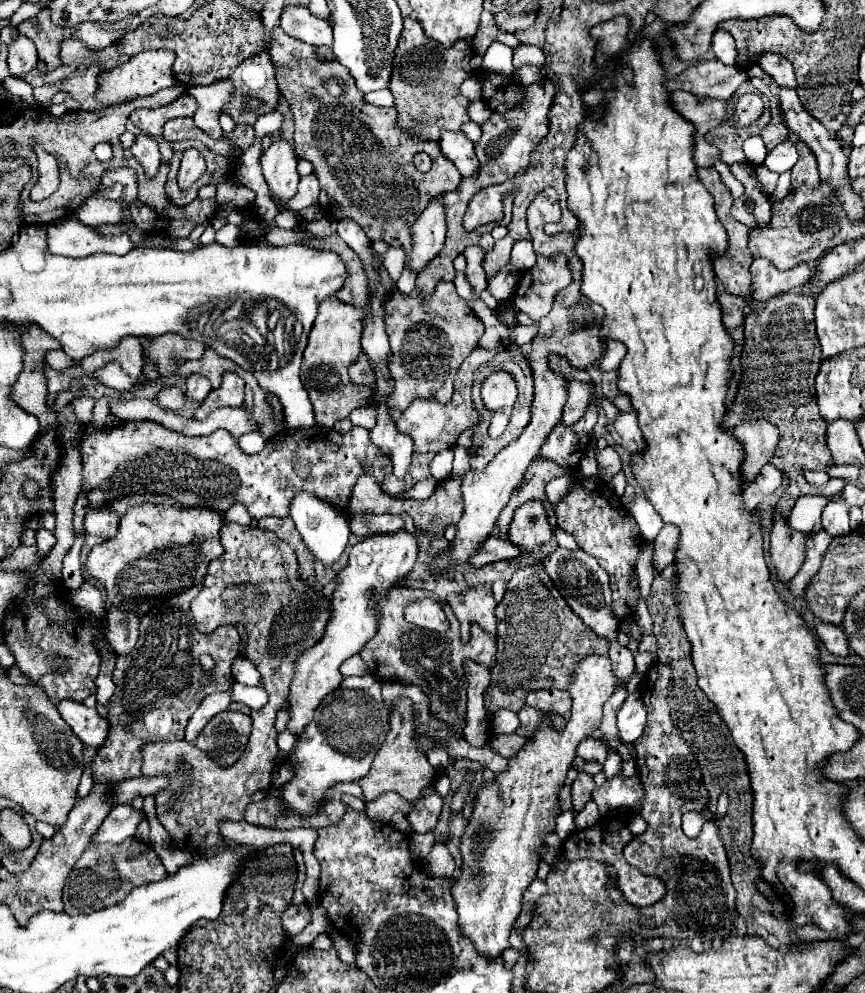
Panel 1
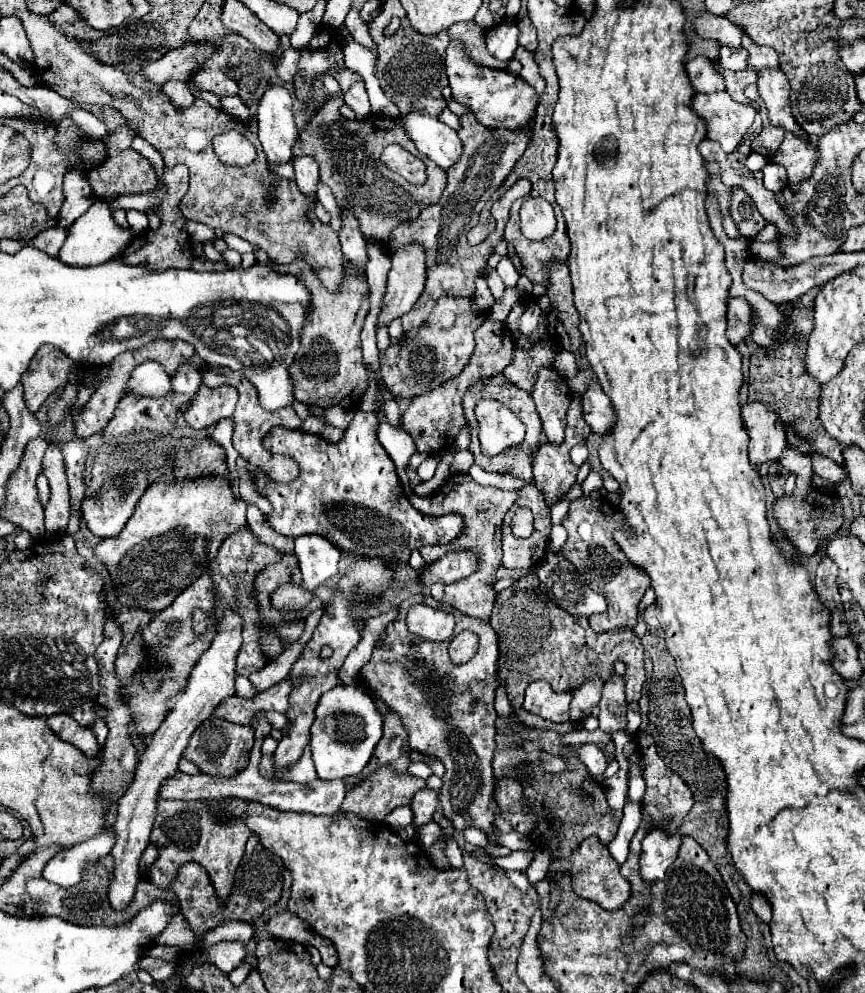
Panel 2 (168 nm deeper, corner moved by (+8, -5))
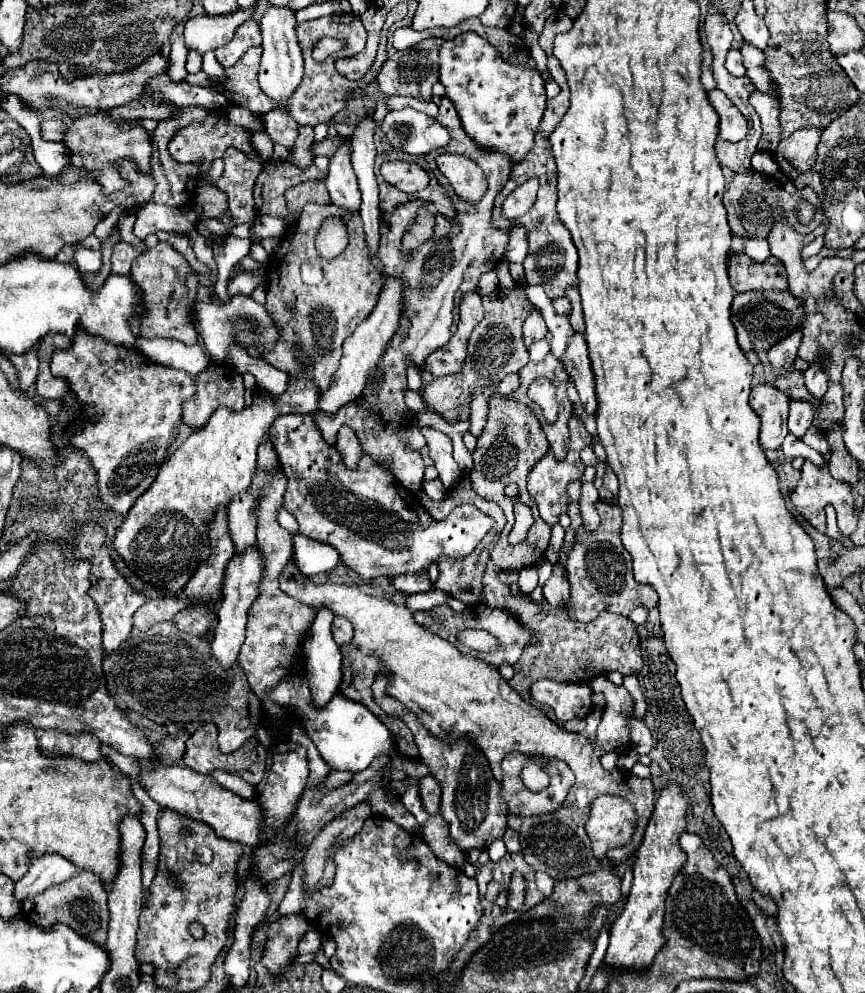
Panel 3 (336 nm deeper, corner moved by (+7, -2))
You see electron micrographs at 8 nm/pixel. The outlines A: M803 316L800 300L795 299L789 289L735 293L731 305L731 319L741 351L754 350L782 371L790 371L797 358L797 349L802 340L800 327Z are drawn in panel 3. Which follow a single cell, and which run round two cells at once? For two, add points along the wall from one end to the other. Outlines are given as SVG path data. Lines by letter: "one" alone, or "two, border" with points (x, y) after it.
A: two, border (799, 328), (793, 328), (786, 333), (764, 355)

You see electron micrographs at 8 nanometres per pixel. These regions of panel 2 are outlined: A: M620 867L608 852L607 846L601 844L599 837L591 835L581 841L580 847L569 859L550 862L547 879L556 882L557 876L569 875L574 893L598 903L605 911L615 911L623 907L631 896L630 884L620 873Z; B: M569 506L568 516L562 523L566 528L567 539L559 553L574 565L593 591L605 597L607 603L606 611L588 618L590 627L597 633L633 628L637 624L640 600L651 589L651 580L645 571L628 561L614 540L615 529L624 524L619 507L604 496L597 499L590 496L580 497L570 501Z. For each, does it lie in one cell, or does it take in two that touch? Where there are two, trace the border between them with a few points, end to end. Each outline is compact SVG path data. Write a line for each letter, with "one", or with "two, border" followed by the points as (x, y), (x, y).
A: one
B: one

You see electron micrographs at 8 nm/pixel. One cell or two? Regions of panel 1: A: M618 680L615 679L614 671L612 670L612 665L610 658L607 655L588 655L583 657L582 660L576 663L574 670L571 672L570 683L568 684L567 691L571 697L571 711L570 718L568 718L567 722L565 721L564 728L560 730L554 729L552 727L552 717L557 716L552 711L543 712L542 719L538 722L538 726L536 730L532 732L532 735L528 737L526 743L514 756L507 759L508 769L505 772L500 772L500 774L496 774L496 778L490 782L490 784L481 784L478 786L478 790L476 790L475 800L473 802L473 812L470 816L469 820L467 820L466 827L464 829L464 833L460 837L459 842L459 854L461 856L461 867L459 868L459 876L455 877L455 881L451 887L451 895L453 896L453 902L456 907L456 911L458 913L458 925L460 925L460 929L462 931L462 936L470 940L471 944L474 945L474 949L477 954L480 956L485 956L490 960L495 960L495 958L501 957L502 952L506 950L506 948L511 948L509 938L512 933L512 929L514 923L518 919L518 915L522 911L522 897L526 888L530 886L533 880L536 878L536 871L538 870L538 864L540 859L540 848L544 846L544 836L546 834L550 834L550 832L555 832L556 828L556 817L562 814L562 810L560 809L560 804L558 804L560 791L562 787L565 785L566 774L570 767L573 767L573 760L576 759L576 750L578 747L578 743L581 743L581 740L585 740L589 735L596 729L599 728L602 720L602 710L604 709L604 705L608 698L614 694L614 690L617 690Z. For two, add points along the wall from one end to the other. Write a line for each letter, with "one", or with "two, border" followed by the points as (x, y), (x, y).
A: one

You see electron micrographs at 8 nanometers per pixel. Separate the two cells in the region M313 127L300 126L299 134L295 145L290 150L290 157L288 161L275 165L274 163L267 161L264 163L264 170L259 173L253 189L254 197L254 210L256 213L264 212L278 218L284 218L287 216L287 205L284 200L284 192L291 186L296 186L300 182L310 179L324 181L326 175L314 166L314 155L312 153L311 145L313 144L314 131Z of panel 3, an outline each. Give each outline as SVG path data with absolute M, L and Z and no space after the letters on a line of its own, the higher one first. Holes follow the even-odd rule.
M300 126L299 134L297 135L297 140L295 145L292 146L290 150L290 157L288 162L292 166L298 168L298 170L306 170L314 165L314 155L312 153L311 145L313 144L314 131L313 127Z
M267 161L264 170L259 173L253 189L254 210L264 212L278 218L287 216L287 205L284 192L291 186L310 179L324 181L326 175L314 165L306 170L298 170L290 162L275 165Z

